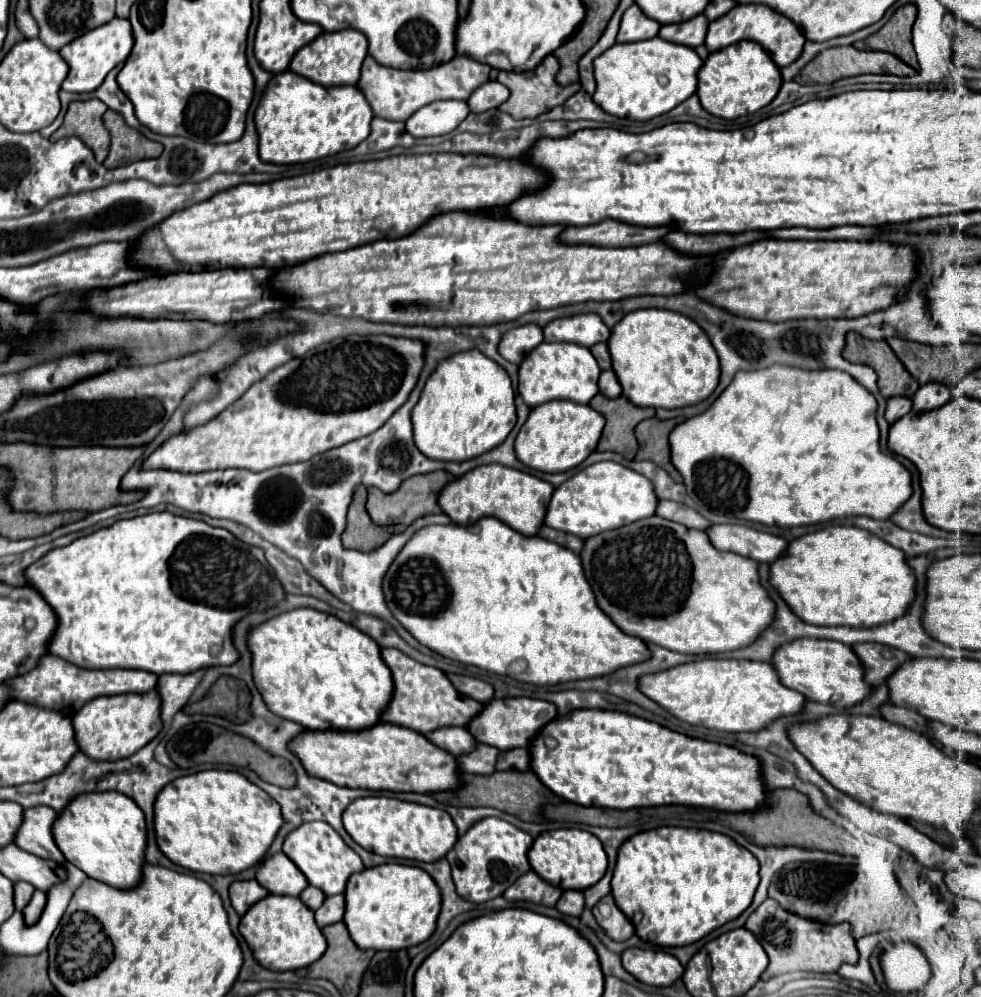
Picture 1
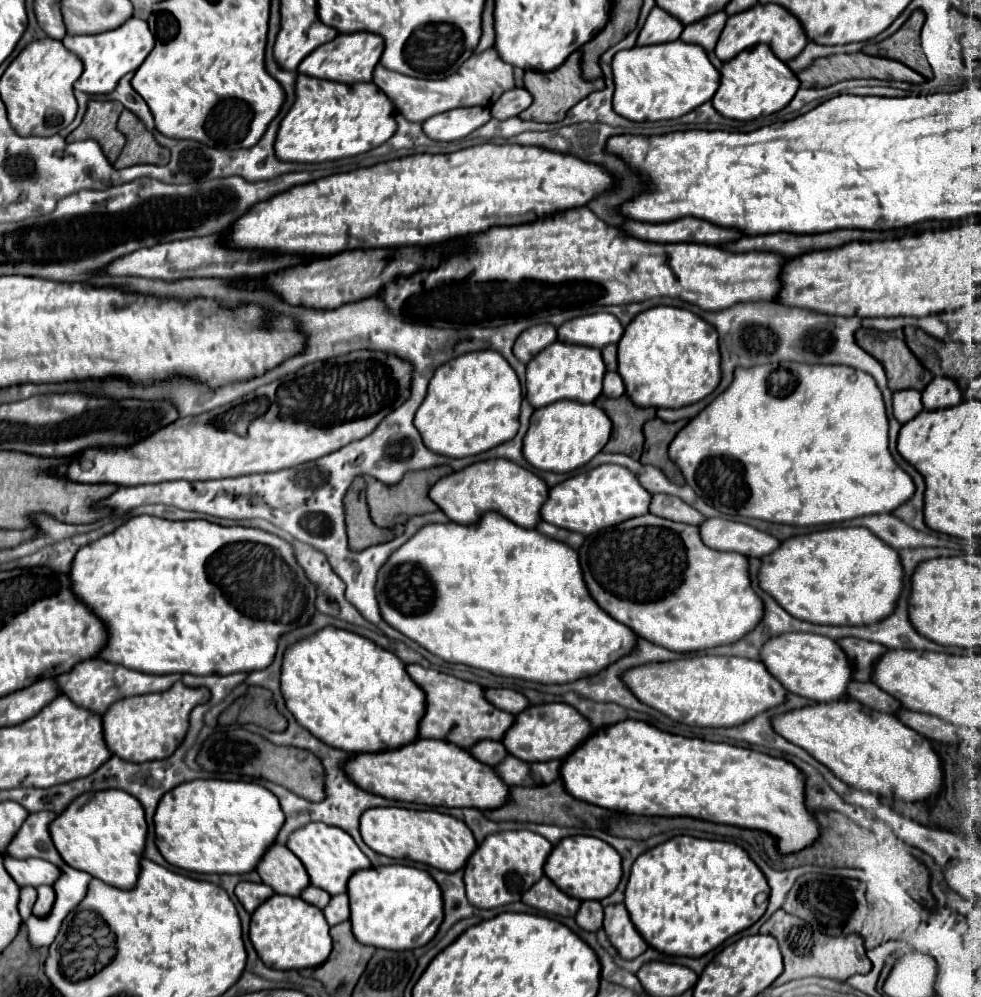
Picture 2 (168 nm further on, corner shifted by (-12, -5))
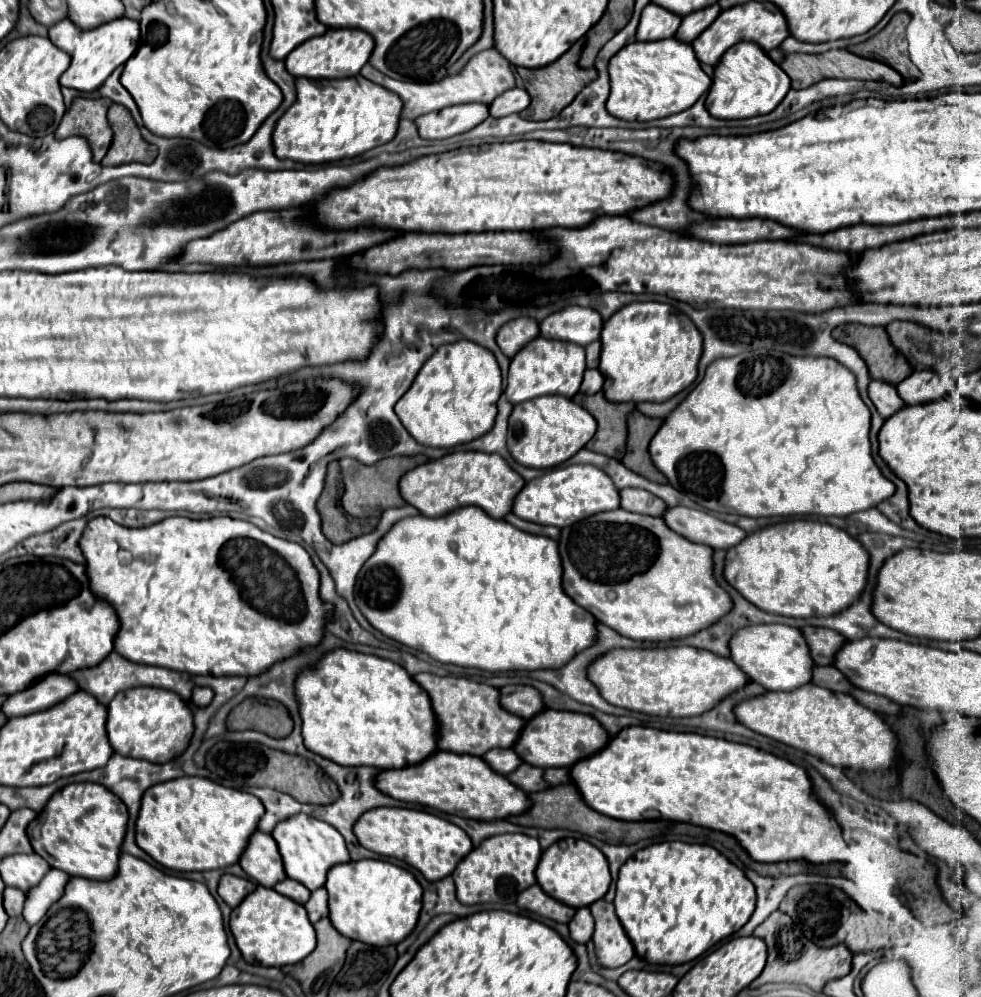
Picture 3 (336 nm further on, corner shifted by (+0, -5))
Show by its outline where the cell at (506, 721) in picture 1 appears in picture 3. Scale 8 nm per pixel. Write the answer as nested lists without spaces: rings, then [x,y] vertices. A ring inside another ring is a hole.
[[[542,710],[526,722],[524,732],[516,742],[514,750],[524,762],[538,768],[572,768],[576,762],[600,752],[608,744],[608,740],[608,732],[594,716],[578,712]]]

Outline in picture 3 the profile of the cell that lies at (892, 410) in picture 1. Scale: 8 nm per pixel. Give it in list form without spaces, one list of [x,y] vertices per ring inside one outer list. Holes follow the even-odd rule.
[[[872,380],[870,386],[868,386],[868,396],[870,396],[872,404],[876,406],[876,410],[880,412],[882,418],[892,416],[894,412],[898,412],[904,406],[904,402],[898,396],[896,388],[892,384],[888,384],[888,382]]]

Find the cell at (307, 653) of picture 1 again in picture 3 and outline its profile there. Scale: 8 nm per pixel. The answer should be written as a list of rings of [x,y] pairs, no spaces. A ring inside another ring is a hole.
[[[338,648],[328,652],[316,668],[300,672],[296,680],[300,700],[302,736],[306,748],[322,758],[330,758],[342,766],[372,766],[378,770],[398,770],[416,766],[438,750],[438,724],[428,692],[396,662],[370,654]]]

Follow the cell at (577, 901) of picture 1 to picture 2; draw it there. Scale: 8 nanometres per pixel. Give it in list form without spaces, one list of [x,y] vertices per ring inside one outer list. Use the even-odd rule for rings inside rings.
[[[586,900],[576,912],[576,924],[584,930],[596,932],[602,926],[602,906],[598,900]]]

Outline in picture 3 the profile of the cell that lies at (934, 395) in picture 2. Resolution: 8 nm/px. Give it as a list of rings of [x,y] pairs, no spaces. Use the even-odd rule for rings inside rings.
[[[914,370],[908,378],[896,384],[900,398],[906,404],[924,404],[944,398],[946,390],[934,370]]]

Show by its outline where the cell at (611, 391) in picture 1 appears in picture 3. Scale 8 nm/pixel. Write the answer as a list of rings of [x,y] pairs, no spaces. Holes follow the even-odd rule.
[[[586,370],[584,380],[580,384],[580,392],[582,394],[596,394],[602,390],[602,384],[604,384],[604,376],[600,370]]]

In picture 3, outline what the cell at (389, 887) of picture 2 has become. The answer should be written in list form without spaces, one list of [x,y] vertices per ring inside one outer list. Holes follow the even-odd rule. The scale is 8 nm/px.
[[[358,860],[336,864],[328,870],[328,918],[332,926],[350,940],[374,946],[402,942],[416,926],[422,908],[422,888],[416,878],[384,860]]]

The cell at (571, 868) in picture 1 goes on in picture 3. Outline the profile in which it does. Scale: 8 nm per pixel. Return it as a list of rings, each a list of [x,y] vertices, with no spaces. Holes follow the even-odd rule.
[[[564,838],[552,844],[548,850],[544,850],[540,864],[536,868],[536,878],[548,896],[554,896],[562,904],[570,904],[574,908],[590,906],[596,900],[604,898],[612,882],[606,856],[590,842],[576,838]]]

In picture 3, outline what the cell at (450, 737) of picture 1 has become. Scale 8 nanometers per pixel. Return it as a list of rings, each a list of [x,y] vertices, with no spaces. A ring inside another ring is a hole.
[[[498,748],[498,750],[490,750],[486,756],[484,756],[484,762],[492,768],[492,770],[496,770],[498,774],[510,774],[510,772],[514,772],[516,768],[518,768],[518,764],[522,764],[522,760],[520,760],[520,756],[514,752],[514,750],[502,750],[502,748]]]

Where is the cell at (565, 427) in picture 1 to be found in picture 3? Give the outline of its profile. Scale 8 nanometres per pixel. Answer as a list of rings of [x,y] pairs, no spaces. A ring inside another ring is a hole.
[[[538,396],[514,406],[508,418],[508,450],[512,458],[528,468],[556,468],[572,458],[580,448],[592,440],[596,420],[588,410],[564,396]]]

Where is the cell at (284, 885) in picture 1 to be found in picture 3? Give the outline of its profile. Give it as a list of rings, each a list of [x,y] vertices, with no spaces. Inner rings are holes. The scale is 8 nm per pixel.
[[[256,830],[250,836],[248,846],[242,852],[238,864],[250,878],[254,878],[258,884],[266,888],[272,888],[274,882],[286,878],[284,864],[274,838],[260,830]]]

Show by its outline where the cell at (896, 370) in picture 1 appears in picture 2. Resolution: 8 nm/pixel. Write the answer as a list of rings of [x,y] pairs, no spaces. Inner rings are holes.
[[[860,328],[856,332],[856,342],[862,350],[866,350],[884,366],[888,376],[888,388],[892,392],[906,388],[922,392],[930,384],[932,374],[920,366],[910,350],[906,350],[902,330],[878,332]]]

